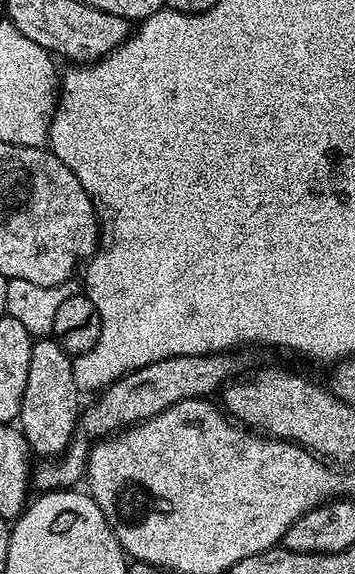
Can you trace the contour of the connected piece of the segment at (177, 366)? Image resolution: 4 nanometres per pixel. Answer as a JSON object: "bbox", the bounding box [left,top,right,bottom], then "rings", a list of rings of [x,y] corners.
{"bbox":[31,352,237,492],"rings":[[[225,352],[223,354],[199,354],[198,356],[170,356],[166,360],[154,360],[154,364],[146,364],[134,372],[122,375],[116,382],[112,382],[108,386],[105,386],[103,390],[99,391],[93,397],[96,399],[89,406],[87,403],[83,407],[80,421],[76,423],[76,432],[72,435],[72,442],[68,445],[68,449],[55,460],[41,461],[39,463],[41,466],[37,470],[35,467],[31,471],[31,485],[35,489],[37,486],[37,491],[40,492],[75,487],[79,483],[76,481],[79,478],[81,481],[85,477],[88,468],[88,452],[95,443],[115,435],[119,431],[126,430],[128,427],[136,425],[137,422],[144,422],[147,418],[158,416],[162,412],[166,412],[166,408],[170,408],[182,400],[208,398],[212,396],[212,393],[216,389],[217,393],[221,389],[222,384],[227,383],[237,373],[237,371],[235,372],[236,356],[232,352]]]}

